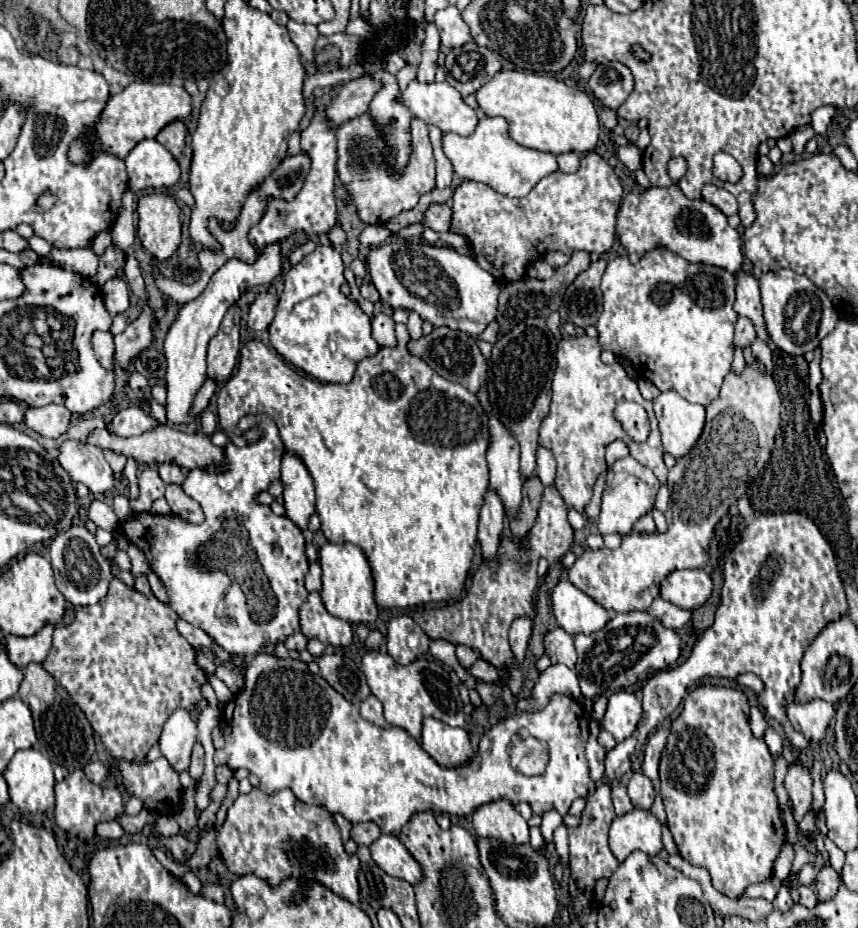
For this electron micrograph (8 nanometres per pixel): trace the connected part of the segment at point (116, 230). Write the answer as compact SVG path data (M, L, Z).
M130 190L124 192L122 196L122 210L118 214L116 224L112 226L112 244L114 248L128 252L130 246L134 244L134 194Z

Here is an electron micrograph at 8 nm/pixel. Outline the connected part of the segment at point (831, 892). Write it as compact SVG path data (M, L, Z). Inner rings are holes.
M826 864L818 872L818 878L816 878L816 884L814 884L816 890L818 890L818 900L828 902L828 898L834 898L838 884L840 884L840 876L830 868L830 864Z

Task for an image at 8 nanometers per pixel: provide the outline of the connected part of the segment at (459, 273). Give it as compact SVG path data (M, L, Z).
M394 240L372 248L366 256L366 264L382 304L416 312L436 328L448 326L470 336L480 336L496 318L500 296L498 282L480 268L472 256L462 256L454 248Z

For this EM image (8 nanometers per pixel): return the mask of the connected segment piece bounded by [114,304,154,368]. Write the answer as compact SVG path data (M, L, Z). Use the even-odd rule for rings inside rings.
M146 304L142 308L142 314L138 316L138 320L128 324L128 328L122 334L114 336L116 362L118 364L122 364L126 368L134 356L138 356L144 348L150 346L150 342L152 342L152 330L150 330L152 320L154 320L154 310Z

